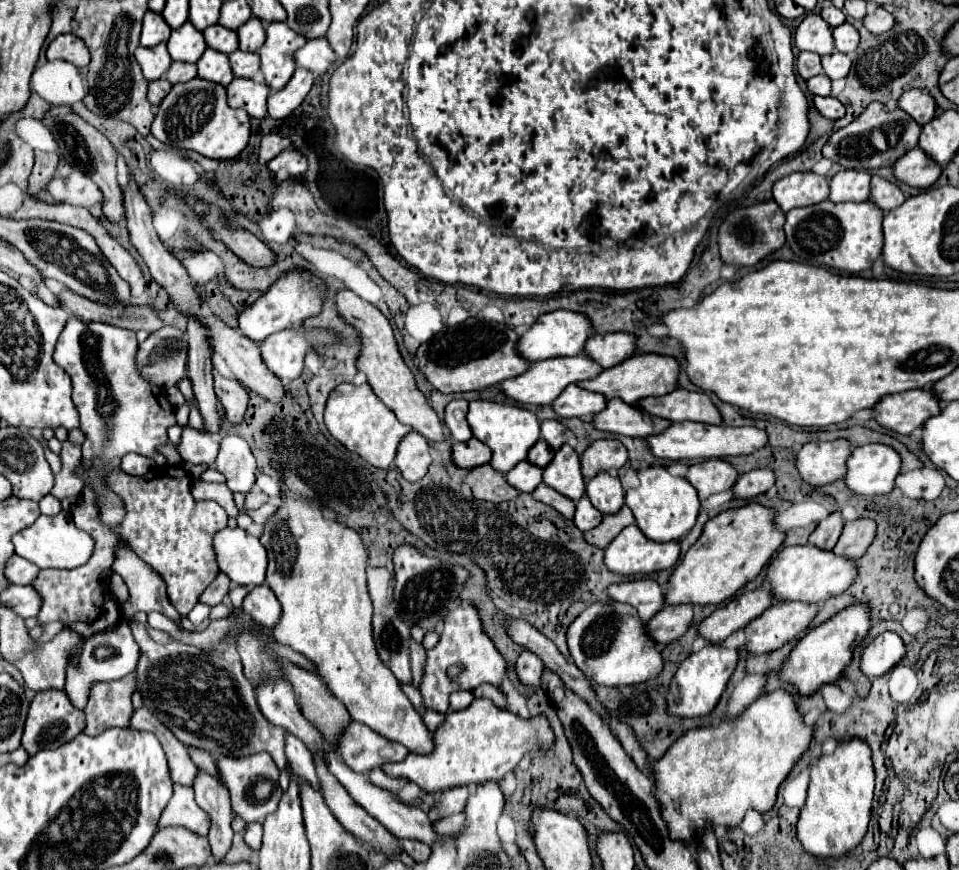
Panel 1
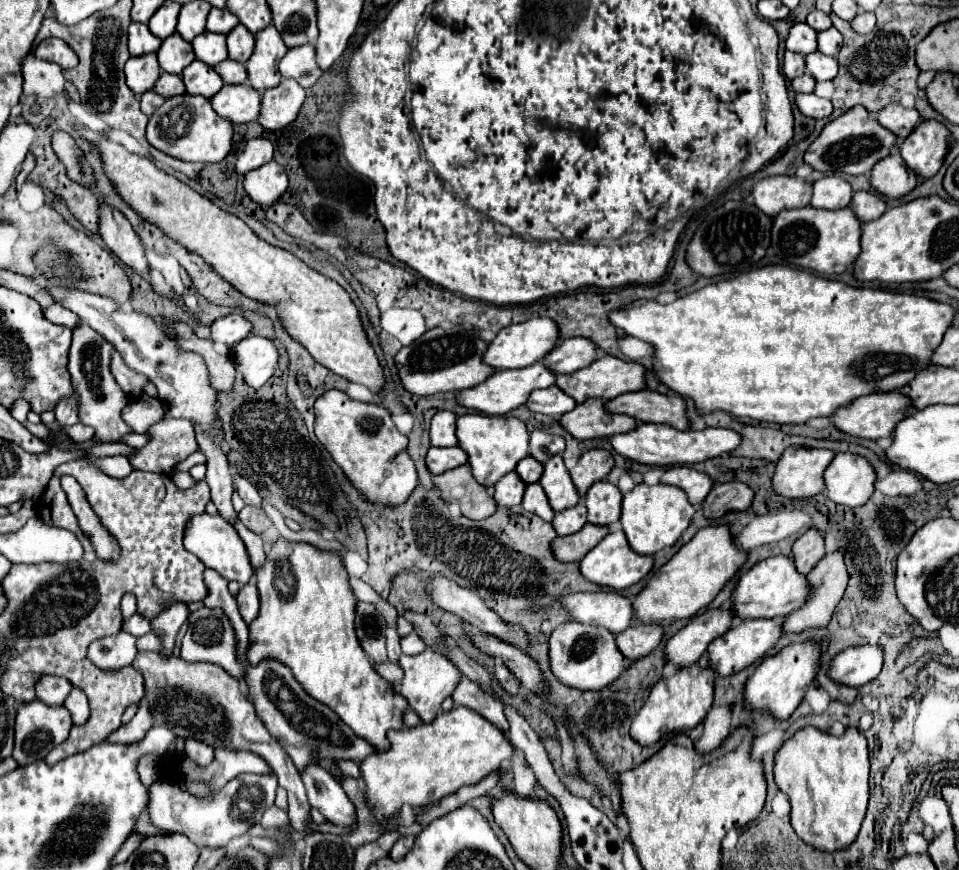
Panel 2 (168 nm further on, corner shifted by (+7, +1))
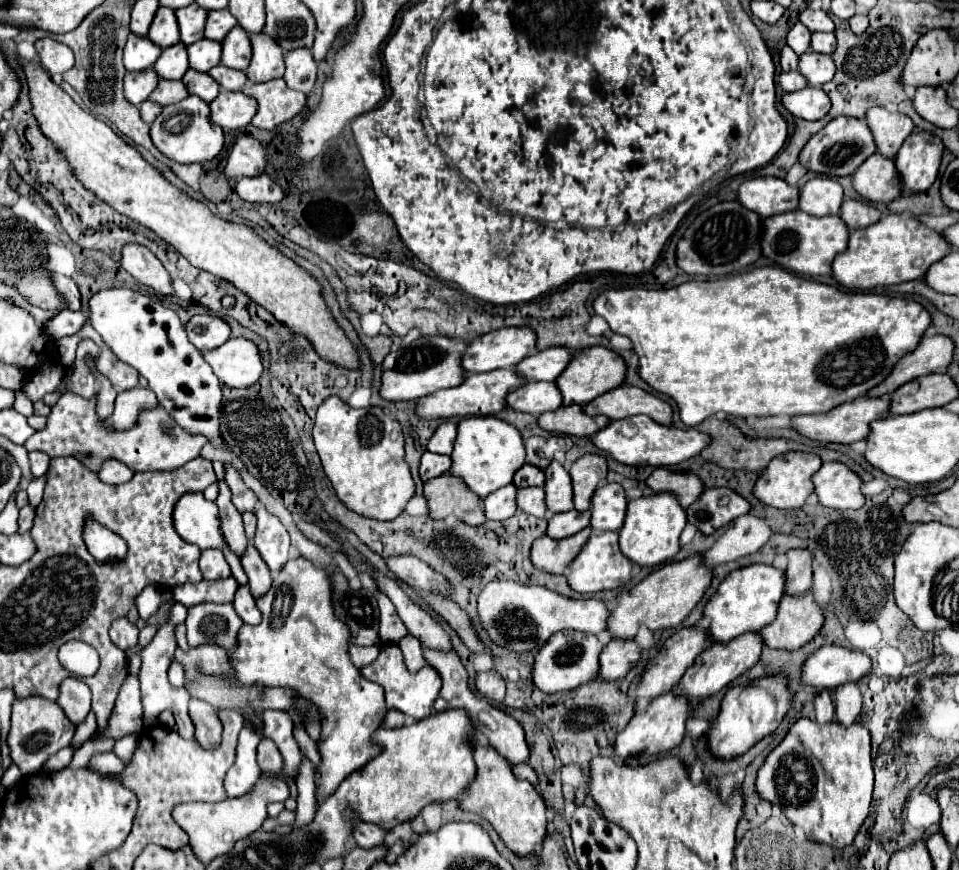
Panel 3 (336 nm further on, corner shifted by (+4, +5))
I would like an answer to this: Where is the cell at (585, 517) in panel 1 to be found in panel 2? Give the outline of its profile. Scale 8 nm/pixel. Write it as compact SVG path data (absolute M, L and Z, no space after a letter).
M578 502L576 506L564 510L564 512L558 512L552 520L554 524L554 530L558 536L570 536L574 532L578 532L584 524L586 524L586 506L584 502Z

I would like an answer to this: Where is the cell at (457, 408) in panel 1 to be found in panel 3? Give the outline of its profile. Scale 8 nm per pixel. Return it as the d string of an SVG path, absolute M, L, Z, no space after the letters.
M453 420L443 422L443 424L435 430L433 438L429 440L427 450L435 452L435 454L451 454L451 452L453 452L453 442L455 442L455 432L457 432L457 426L455 426Z

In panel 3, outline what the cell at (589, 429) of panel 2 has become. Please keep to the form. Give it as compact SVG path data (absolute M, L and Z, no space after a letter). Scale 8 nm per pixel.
M561 406L553 412L543 412L537 418L539 428L555 434L569 434L569 436L593 436L601 428L607 426L605 416L587 416L583 414L581 406Z

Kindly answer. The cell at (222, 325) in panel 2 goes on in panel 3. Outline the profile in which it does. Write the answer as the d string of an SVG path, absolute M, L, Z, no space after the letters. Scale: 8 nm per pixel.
M193 316L185 324L185 332L191 344L195 344L195 348L203 352L221 346L229 338L231 328L219 316Z

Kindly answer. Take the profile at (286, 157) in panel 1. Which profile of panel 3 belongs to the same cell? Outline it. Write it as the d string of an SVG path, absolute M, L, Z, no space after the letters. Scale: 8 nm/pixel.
M261 174L255 178L241 178L235 186L241 200L251 204L277 204L283 198L283 190L269 176Z

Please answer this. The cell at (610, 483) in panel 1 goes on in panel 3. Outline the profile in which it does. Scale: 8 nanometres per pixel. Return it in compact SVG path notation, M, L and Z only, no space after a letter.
M605 484L597 488L591 500L591 528L599 532L619 532L625 522L625 510L627 498L625 490L619 484Z

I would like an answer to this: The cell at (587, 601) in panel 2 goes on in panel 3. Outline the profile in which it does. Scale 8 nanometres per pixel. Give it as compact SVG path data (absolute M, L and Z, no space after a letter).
M493 580L477 596L479 622L489 634L489 640L515 654L543 646L551 634L561 630L577 630L599 634L607 628L609 610L601 600L573 600L541 586L521 586L511 580Z

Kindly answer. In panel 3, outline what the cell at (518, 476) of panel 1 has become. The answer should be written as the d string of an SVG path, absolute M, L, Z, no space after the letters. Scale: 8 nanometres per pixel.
M513 484L499 488L491 496L483 500L483 512L487 520L507 520L515 514L515 492L517 488Z

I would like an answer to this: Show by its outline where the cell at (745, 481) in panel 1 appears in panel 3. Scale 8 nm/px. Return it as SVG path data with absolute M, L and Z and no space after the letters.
M711 488L705 490L699 500L685 510L685 514L687 522L697 526L701 534L713 534L735 518L747 514L749 508L749 502L731 488Z

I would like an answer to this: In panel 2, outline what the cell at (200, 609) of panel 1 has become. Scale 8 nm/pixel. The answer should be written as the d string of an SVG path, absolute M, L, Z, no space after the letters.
M136 612L131 618L123 622L122 630L138 638L142 634L147 633L147 631L152 631L151 621L148 621L143 615Z

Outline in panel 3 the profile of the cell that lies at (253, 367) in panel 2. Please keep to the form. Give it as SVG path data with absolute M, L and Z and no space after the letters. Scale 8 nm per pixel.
M229 338L215 350L205 354L215 376L231 388L247 388L257 382L263 372L257 346L247 338Z

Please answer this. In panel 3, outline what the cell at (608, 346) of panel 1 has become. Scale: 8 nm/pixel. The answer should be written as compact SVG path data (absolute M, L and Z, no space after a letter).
M555 346L527 356L525 360L521 360L519 366L515 366L515 370L521 372L525 380L555 382L557 376L567 368L571 358L573 356L565 346Z

